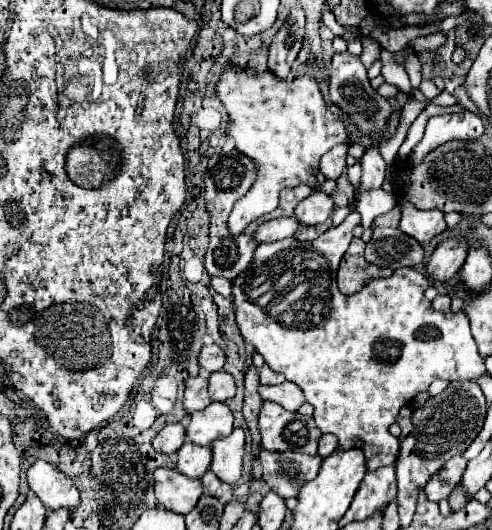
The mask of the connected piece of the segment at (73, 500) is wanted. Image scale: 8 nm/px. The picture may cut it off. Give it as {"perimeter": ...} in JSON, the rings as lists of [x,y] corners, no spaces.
{"perimeter":[[[42,459],[28,469],[28,485],[50,511],[62,507],[74,511],[80,505],[80,493],[76,485],[60,469]]]}

